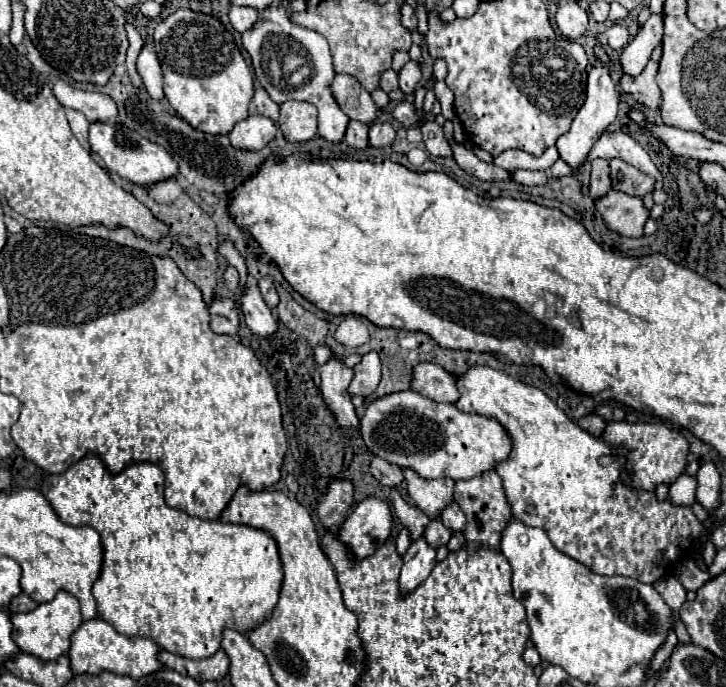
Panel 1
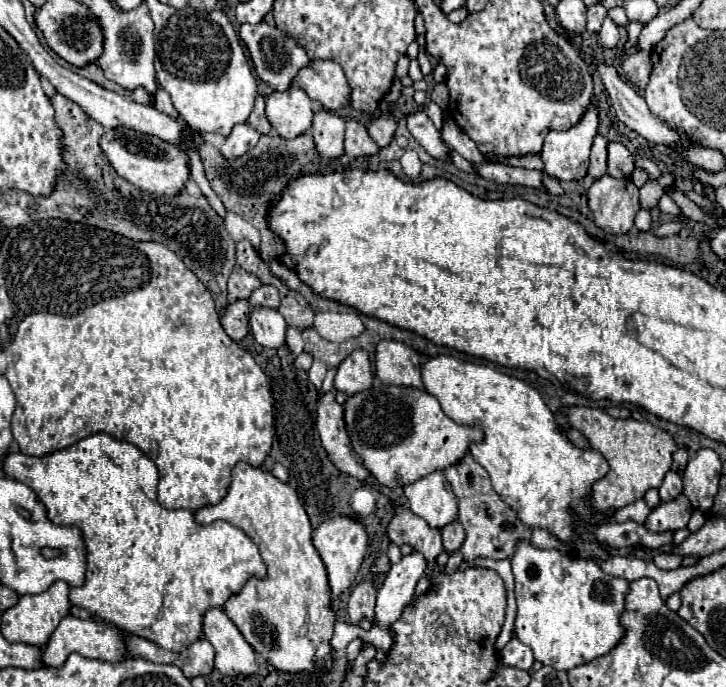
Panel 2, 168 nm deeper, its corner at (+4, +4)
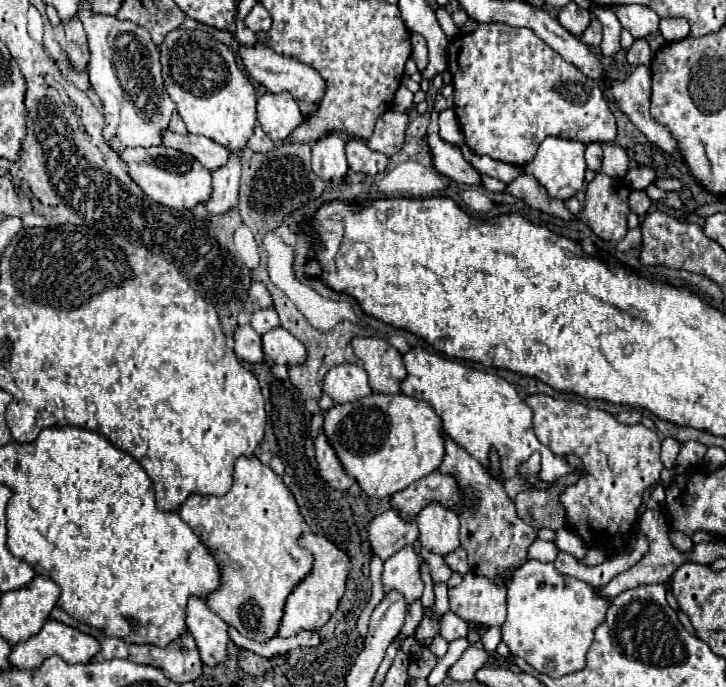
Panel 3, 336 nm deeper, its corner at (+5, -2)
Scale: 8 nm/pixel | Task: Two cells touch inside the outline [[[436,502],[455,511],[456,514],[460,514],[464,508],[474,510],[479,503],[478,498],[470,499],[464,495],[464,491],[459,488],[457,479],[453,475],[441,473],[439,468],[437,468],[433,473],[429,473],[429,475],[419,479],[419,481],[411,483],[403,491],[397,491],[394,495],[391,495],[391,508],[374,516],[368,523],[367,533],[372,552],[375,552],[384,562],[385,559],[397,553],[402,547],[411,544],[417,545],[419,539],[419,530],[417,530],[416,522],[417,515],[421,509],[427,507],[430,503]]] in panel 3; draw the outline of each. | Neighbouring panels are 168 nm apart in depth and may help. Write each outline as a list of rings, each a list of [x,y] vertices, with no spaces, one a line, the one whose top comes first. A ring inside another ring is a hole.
[[[437,468],[419,481],[411,483],[403,491],[397,491],[390,497],[390,509],[395,509],[404,521],[416,521],[421,509],[430,503],[439,503],[460,514],[462,509],[476,509],[478,498],[470,499],[459,488],[453,475],[441,473]]]
[[[395,509],[374,516],[368,523],[367,533],[372,552],[383,562],[402,547],[417,545],[419,539],[417,522],[404,521]]]

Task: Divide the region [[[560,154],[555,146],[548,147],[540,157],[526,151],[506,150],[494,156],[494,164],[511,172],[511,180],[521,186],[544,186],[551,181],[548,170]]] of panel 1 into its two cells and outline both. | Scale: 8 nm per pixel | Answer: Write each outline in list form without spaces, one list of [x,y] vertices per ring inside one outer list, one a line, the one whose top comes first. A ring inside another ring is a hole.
[[[555,146],[548,147],[540,157],[533,157],[526,151],[506,150],[498,156],[494,156],[494,164],[506,171],[513,172],[518,169],[548,172],[553,163],[558,160],[560,154]]]
[[[518,169],[511,172],[511,180],[521,186],[544,186],[551,181],[550,175],[545,171],[531,171]]]

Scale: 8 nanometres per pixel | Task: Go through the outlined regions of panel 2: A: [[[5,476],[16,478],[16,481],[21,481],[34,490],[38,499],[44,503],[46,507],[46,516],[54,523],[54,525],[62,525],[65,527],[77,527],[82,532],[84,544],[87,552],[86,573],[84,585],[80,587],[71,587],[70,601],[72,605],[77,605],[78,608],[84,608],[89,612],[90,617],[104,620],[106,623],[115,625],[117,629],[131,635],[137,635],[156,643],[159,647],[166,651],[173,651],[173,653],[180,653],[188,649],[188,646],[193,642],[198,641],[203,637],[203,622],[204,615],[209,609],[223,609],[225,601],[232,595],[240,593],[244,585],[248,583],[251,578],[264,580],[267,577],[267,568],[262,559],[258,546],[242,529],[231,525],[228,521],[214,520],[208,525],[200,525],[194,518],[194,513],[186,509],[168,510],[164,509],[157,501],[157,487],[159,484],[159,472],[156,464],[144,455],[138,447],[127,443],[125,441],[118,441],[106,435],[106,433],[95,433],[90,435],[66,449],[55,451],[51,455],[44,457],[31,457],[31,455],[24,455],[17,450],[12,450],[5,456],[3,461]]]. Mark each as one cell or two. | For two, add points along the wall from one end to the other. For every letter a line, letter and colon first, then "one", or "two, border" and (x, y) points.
A: one

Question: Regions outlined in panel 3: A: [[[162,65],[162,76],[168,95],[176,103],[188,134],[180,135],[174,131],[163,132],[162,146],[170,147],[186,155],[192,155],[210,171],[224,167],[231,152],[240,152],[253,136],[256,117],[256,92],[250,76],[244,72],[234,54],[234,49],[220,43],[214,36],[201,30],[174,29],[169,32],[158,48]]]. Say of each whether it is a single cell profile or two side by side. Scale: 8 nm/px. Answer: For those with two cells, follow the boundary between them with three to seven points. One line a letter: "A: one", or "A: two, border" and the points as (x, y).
A: two, border (188, 133), (202, 134), (226, 146), (231, 151)

